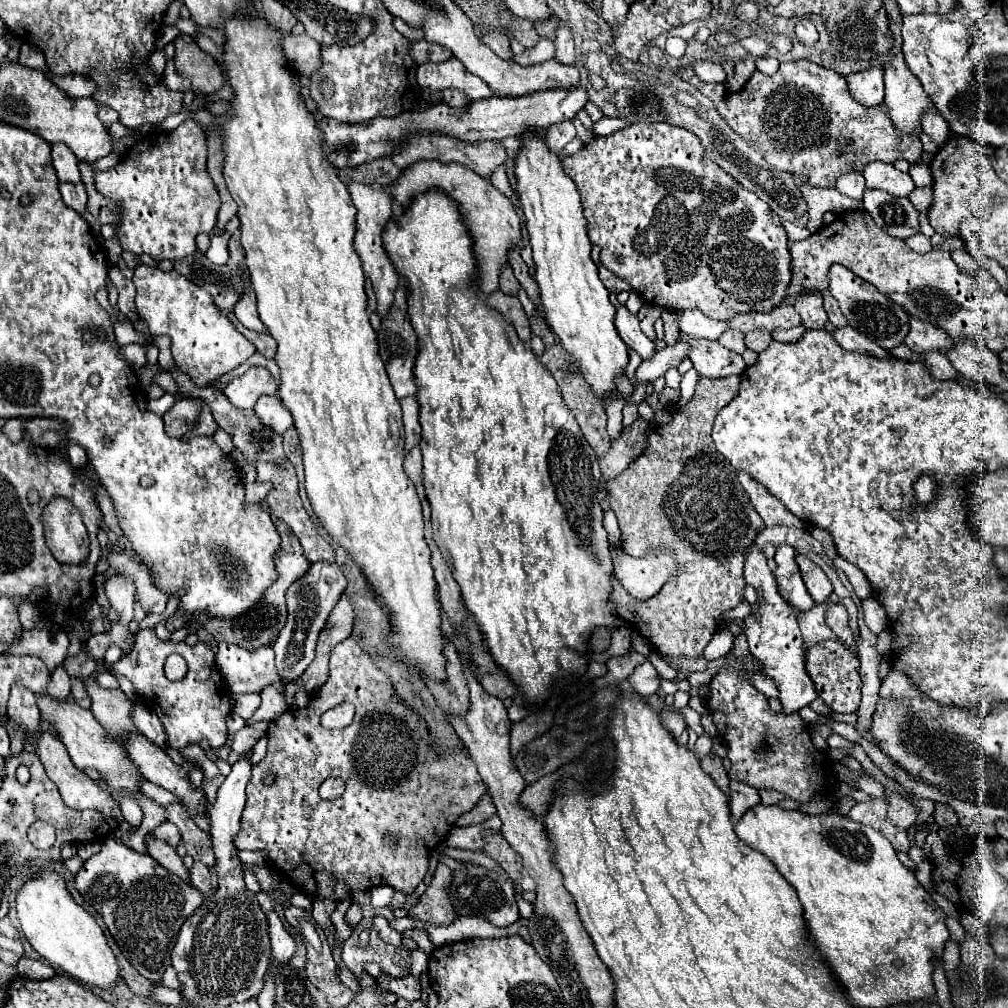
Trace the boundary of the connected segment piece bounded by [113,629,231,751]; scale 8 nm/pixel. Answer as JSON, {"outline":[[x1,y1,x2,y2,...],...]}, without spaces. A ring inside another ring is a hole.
{"outline":[[143,629,135,637,135,647,129,655,123,655,113,671,125,675,137,689,139,699,145,707,155,711,165,725,169,735,169,745,177,751,183,751,187,745,195,745,207,741,211,747,221,747,227,739,227,717,231,713,231,695,225,689,225,681,221,681,221,673,215,667,215,655,203,643,189,647,187,643,159,641,153,629],[171,653,183,655,187,661,187,675,181,681,169,681,163,673,163,663]]}

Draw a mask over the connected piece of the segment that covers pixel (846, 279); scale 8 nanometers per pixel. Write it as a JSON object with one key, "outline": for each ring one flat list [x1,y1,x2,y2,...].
{"outline":[[833,265,829,271,829,291,839,301,839,307,843,315,849,319,849,325,855,327,859,333,867,335,885,349,893,349,895,345,903,343,905,335,909,333,909,315,905,313,905,309,901,309,901,305,881,295,871,283,853,275,843,265]]}

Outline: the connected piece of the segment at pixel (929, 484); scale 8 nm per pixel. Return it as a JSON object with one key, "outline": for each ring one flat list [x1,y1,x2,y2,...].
{"outline":[[923,475,923,477,917,479,917,483,913,485,913,489,915,489,915,495,917,495,917,503,919,505,927,505,931,501,933,487,935,487,935,481,929,479,927,475]]}

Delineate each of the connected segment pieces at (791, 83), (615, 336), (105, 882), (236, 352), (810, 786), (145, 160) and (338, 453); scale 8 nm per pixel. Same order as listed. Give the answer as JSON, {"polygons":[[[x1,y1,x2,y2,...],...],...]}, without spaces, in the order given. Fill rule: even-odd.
{"polygons":[[[809,59,781,63,773,77,755,71,741,91,731,91,725,81,703,83,691,67,677,73,707,95,727,125,757,149,769,165,807,177,813,187,833,187,843,173,861,171,871,161,907,159,917,163,921,159,919,137,897,133,885,103,865,109,853,101,843,75],[839,139,849,139,849,147,841,149]],[[523,133,523,139,525,147,515,157,517,191,527,219,537,269,535,281,547,313,547,325,563,349,577,359,579,371,589,387,601,401,607,401,615,391,615,379,625,373,629,363,629,347,615,329,617,309,611,305,609,291,597,275,597,265,591,261,591,241,587,237,587,221,577,187,563,173,561,159,549,151,541,133]],[[115,839,103,841,101,851,97,855,93,855,91,859,87,859,85,865,79,869,75,883,77,883,77,889,81,891,81,895,85,897,85,901,89,901,101,913,101,917,103,917,105,925,109,927,111,935,115,937,121,953,131,961,131,965,141,975,145,975,151,983,159,985,165,969,171,965,171,949,175,945,181,925,203,903,201,893,185,879,169,873,163,865,153,861,153,857,149,857,147,853,139,853,133,847,129,847,121,841,115,841]],[[139,265,133,273,133,283,137,287,135,303,139,317,149,325,151,335,169,335,173,339,173,359,195,385,209,387,217,377,235,369,255,353,255,345,217,309,213,297,185,279,179,271,161,271,159,267]],[[747,655,745,659,735,659,735,663,723,665,709,683,707,707,719,735,727,743,727,757,731,761,729,777,755,789,775,789,797,803,809,803,821,795,831,797,837,787,833,765,813,747,809,729,799,713,785,717,775,715,769,709,769,699,745,677,759,669,759,661]],[[185,119,177,129,173,129,167,137,157,137,151,141,151,147,131,147,131,153,123,163,107,171,95,171,95,185,105,197,111,197,123,205,123,221,117,231,123,251,131,251,135,255,151,255,157,261,163,259,181,259,197,251,195,237,199,233,211,233,217,223,217,209,221,205,217,197,217,189,207,175,205,169,207,151,205,137,199,123,193,119]],[[249,5,245,9,245,13,251,15,251,21,235,17,235,19,225,23,225,35,227,35,225,63,227,63,229,81,235,89,235,99,233,99,233,107,229,109,231,119,227,119,223,123,223,129,225,129,225,169,223,169,223,175,225,175,227,189,229,189,231,197,239,205,237,215,241,219,241,245,245,249,245,265,249,271,249,279,251,279,251,285,257,293,259,319,263,321,267,331,277,341,275,361,281,369,279,397,281,397,285,409,289,409,289,413,293,415,295,429,299,431,299,443,303,449,307,497,309,497,311,507,313,507,315,515,319,517,323,529,331,535,331,539,335,543,339,543,353,557,353,561,359,565,369,587,375,591,375,595,379,597,383,607,389,609,387,643,393,647,395,659,399,663,405,663,411,671,417,671,417,675,421,679,423,679,423,675,419,671,429,675,433,681,445,683,447,681,447,673,445,673,447,657,443,655,443,647,445,647,447,635,441,631,441,605,437,601,437,581,433,577,431,551,429,551,429,545,427,545,425,533,423,533,425,523,423,523,423,513,421,513,421,501,415,493,413,481,409,481,409,477,403,469,403,459,405,459,405,451,403,451,405,437,403,437,403,419,401,419,403,413,401,413,401,405,393,393,393,387,389,383,385,363,379,357,377,337,375,337,375,331,369,323,369,313,367,313,367,295,363,291,365,277,363,277,363,269,361,269,361,259,353,247,357,209,355,209,355,205,351,205,347,185,337,177,337,171,333,169,333,165,329,165,325,161,325,153,321,153,321,131,315,127,317,121,301,97,301,83,297,81,297,77,293,77,293,69,289,67,289,63,285,61,283,53,279,49,279,41,283,35,261,17,261,11,257,5]]]}

